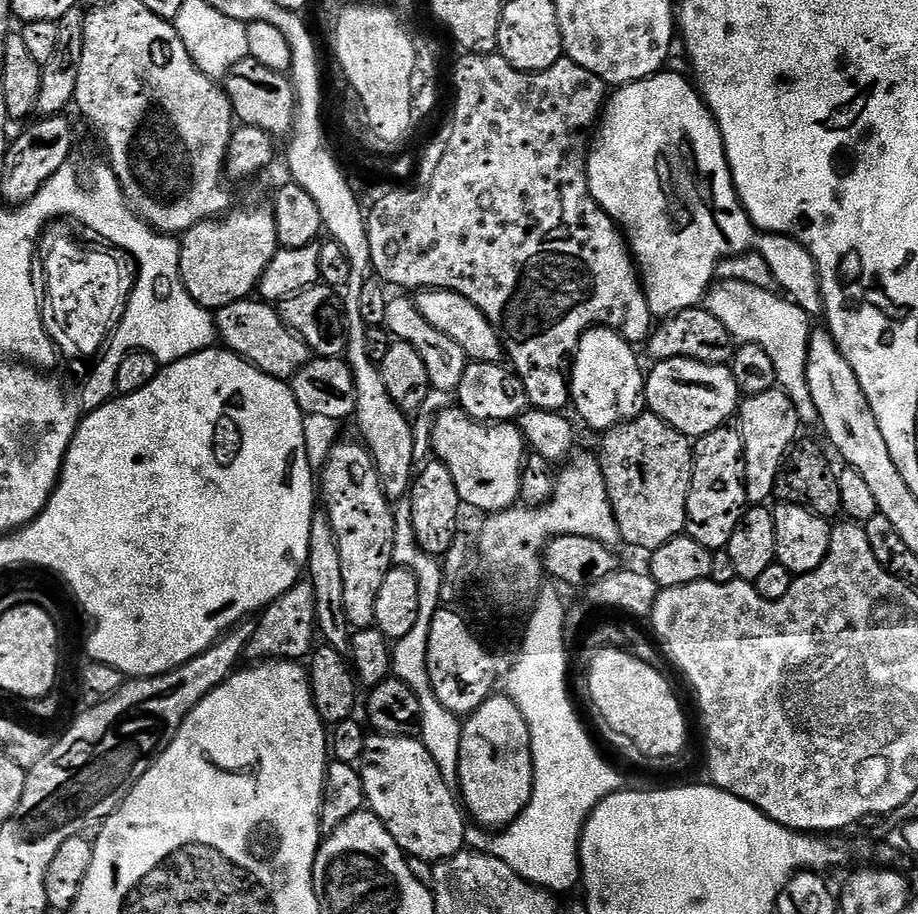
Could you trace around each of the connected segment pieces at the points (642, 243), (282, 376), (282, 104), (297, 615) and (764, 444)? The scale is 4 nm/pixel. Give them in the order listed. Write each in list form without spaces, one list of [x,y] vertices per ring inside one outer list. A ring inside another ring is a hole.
[[[661,70],[654,76],[648,76],[645,80],[633,80],[631,84],[617,87],[616,92],[607,97],[602,109],[602,115],[598,121],[598,127],[594,132],[594,139],[591,141],[588,150],[588,185],[592,191],[592,197],[598,202],[598,206],[614,221],[616,227],[620,229],[630,251],[633,261],[638,269],[640,283],[644,289],[644,297],[650,306],[653,317],[663,318],[672,316],[675,312],[681,312],[687,308],[695,308],[705,299],[706,293],[714,283],[717,275],[716,263],[724,260],[727,256],[740,256],[743,252],[748,252],[752,247],[756,247],[758,255],[764,259],[766,267],[772,271],[772,276],[785,288],[787,299],[792,300],[809,317],[816,318],[823,313],[824,300],[820,297],[820,279],[816,273],[816,263],[814,258],[805,250],[792,236],[778,236],[775,234],[758,234],[758,229],[748,217],[748,211],[740,203],[740,195],[736,192],[736,187],[732,181],[732,171],[728,165],[728,159],[724,153],[724,139],[720,133],[720,128],[716,125],[716,120],[712,116],[712,111],[704,102],[704,97],[700,95],[695,83],[687,75],[679,76],[676,72]]]
[[[245,298],[228,304],[215,313],[216,335],[219,343],[229,352],[248,360],[255,368],[285,382],[306,366],[310,353],[306,342],[291,332],[282,322],[279,311],[271,303],[259,298]]]
[[[247,58],[228,72],[222,81],[222,87],[228,93],[235,119],[241,125],[249,124],[266,130],[273,138],[284,138],[291,133],[296,94],[292,91],[291,79],[285,73],[266,70],[266,66],[262,66],[257,60]]]
[[[304,578],[259,613],[254,638],[250,638],[246,656],[247,659],[252,659],[249,660],[252,662],[267,662],[269,660],[300,662],[311,657],[314,645],[317,643],[315,640],[318,640],[318,629],[316,626],[314,586],[311,580]]]
[[[778,386],[766,390],[764,394],[754,394],[753,396],[744,396],[740,401],[738,409],[738,427],[740,437],[744,443],[744,461],[746,462],[746,494],[748,495],[748,504],[752,506],[764,506],[773,499],[776,490],[776,479],[780,473],[780,468],[784,465],[790,449],[797,443],[796,435],[802,429],[802,421],[798,410],[794,410],[794,402],[790,402],[788,395]]]

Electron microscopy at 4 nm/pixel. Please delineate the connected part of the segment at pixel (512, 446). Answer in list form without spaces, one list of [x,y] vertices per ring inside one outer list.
[[[459,406],[439,413],[434,424],[432,449],[435,459],[441,460],[458,486],[461,505],[477,508],[483,514],[501,512],[513,507],[520,499],[520,475],[526,459],[526,445],[519,427],[512,422],[481,422],[470,418]]]

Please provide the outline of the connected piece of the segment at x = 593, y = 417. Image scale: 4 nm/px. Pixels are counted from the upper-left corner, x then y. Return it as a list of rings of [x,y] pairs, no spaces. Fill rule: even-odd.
[[[597,326],[589,328],[580,335],[580,341],[574,353],[574,359],[570,364],[570,404],[576,412],[592,428],[597,428],[600,434],[608,429],[625,424],[627,420],[633,420],[639,416],[645,407],[644,382],[645,369],[640,369],[640,360],[636,357],[637,349],[629,344],[615,328]]]

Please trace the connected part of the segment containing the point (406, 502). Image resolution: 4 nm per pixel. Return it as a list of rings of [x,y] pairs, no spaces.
[[[403,498],[398,500],[394,506],[395,538],[392,563],[397,568],[409,568],[414,574],[414,578],[418,578],[418,622],[414,622],[414,627],[410,629],[410,634],[406,634],[406,638],[392,644],[392,676],[401,680],[406,686],[410,686],[410,690],[414,690],[414,694],[422,706],[418,739],[424,743],[426,750],[430,750],[430,758],[434,758],[446,783],[456,786],[462,780],[462,743],[460,740],[462,720],[450,710],[446,710],[446,706],[442,706],[442,702],[438,702],[438,698],[430,686],[430,674],[426,662],[430,622],[436,611],[442,606],[440,595],[443,594],[444,588],[446,589],[446,581],[441,561],[435,556],[426,554],[416,545],[413,518],[410,513],[411,504],[409,499]]]

